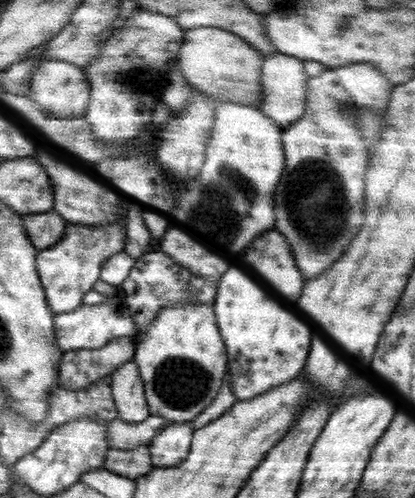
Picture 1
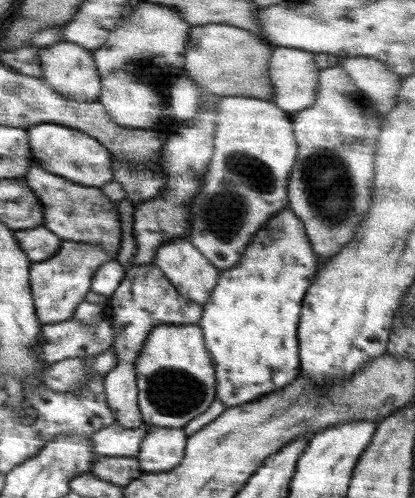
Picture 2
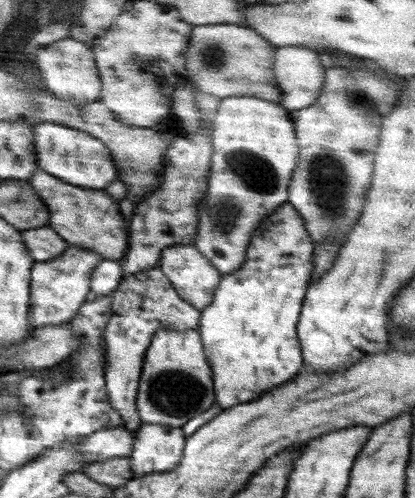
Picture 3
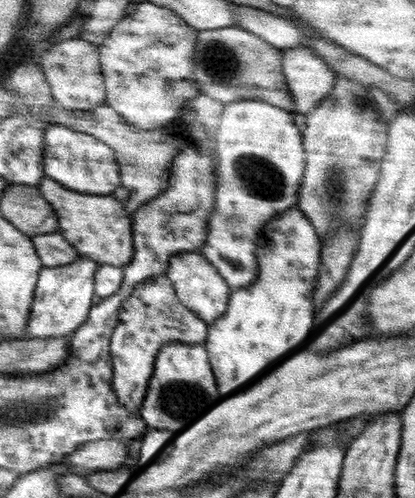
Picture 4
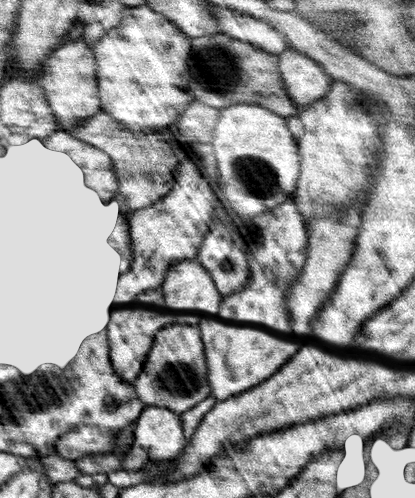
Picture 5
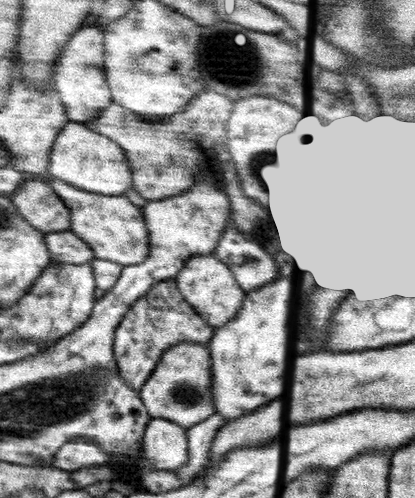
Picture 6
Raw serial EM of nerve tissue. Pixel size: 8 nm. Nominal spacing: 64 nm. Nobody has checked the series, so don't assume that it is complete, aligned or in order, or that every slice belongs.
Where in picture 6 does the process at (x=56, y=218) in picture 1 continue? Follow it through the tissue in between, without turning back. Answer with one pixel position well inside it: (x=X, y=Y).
(x=67, y=247)

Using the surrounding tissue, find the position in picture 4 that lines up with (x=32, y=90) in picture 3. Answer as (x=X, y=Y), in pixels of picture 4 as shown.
(x=35, y=93)

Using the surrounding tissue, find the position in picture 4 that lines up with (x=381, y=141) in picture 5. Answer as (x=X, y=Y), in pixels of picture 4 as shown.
(x=389, y=136)

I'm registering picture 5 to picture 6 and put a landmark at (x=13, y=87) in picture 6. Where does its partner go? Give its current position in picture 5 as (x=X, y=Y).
(x=5, y=96)

